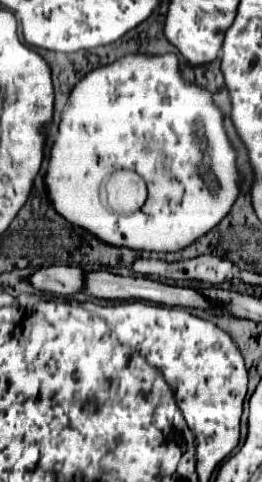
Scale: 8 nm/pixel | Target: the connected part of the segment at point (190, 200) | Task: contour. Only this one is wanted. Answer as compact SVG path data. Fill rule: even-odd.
M168 53L168 55L124 55L122 59L116 59L110 65L102 65L102 67L96 67L94 71L88 71L76 83L76 87L70 91L66 107L62 109L62 115L60 115L58 137L50 147L50 163L48 163L48 169L44 175L44 185L46 185L48 201L54 205L56 213L60 213L60 217L66 219L72 227L78 227L78 229L90 233L94 239L98 239L106 245L112 245L112 247L126 247L132 251L176 253L176 251L184 251L192 243L200 241L232 211L232 207L240 195L242 183L244 183L244 175L238 171L236 159L238 159L238 153L236 153L236 149L234 149L234 145L232 145L232 141L224 129L224 113L214 103L212 91L208 91L204 85L198 85L196 81L188 81L184 77L180 63L178 63L178 57L174 53ZM118 169L136 171L140 177L144 177L144 181L148 185L148 199L134 213L114 213L106 203L102 203L102 183L106 181L106 177L110 177Z

